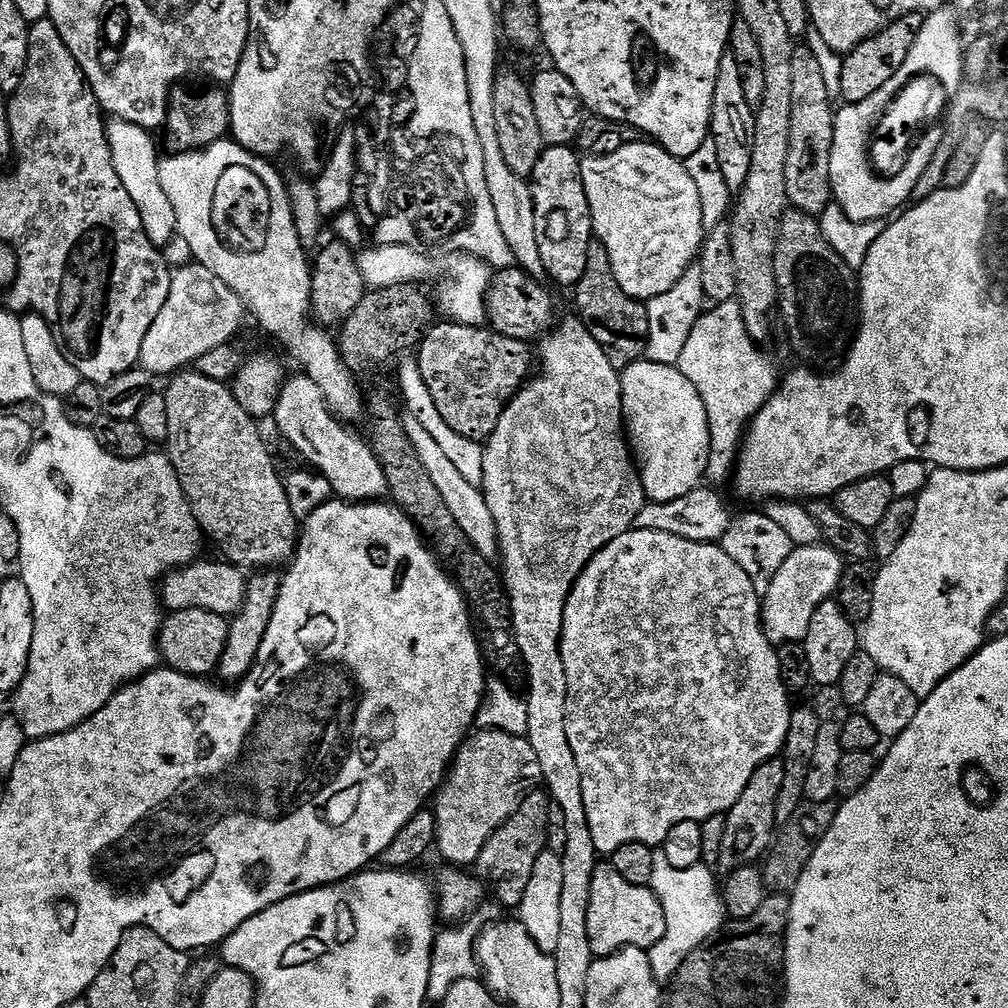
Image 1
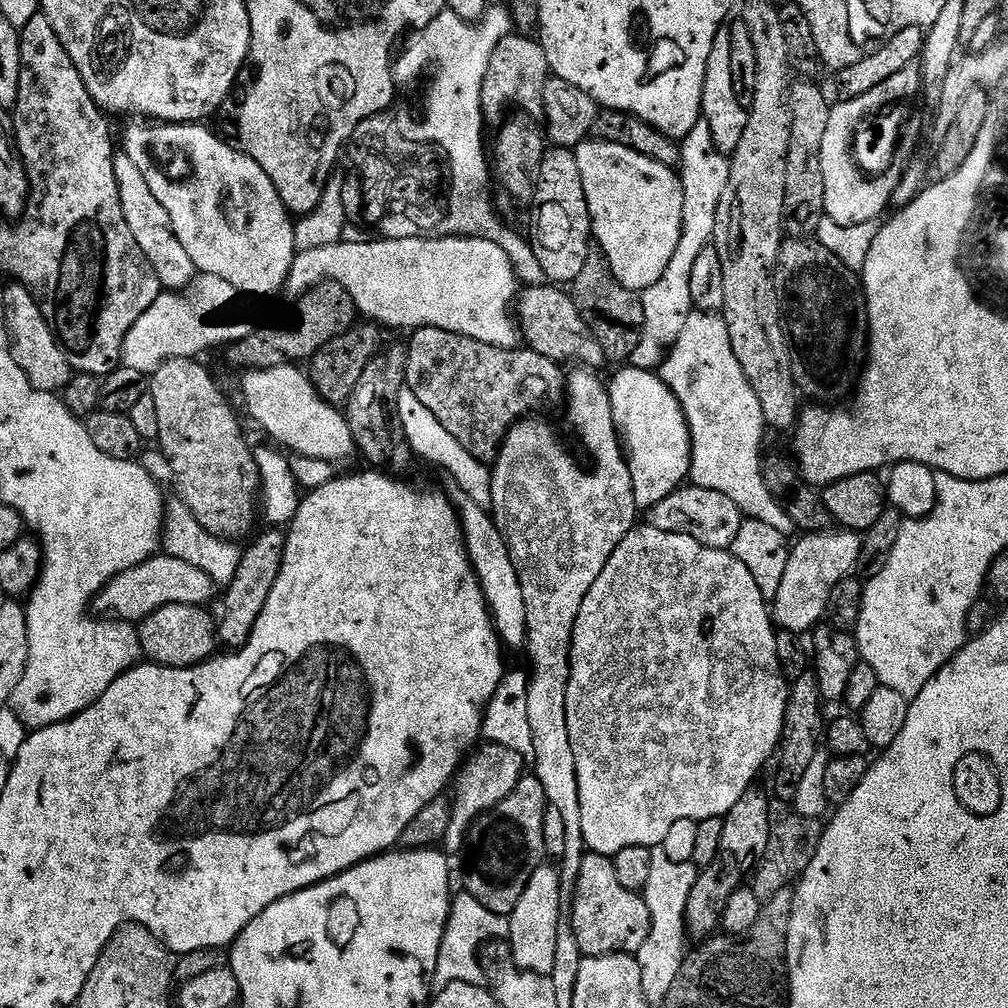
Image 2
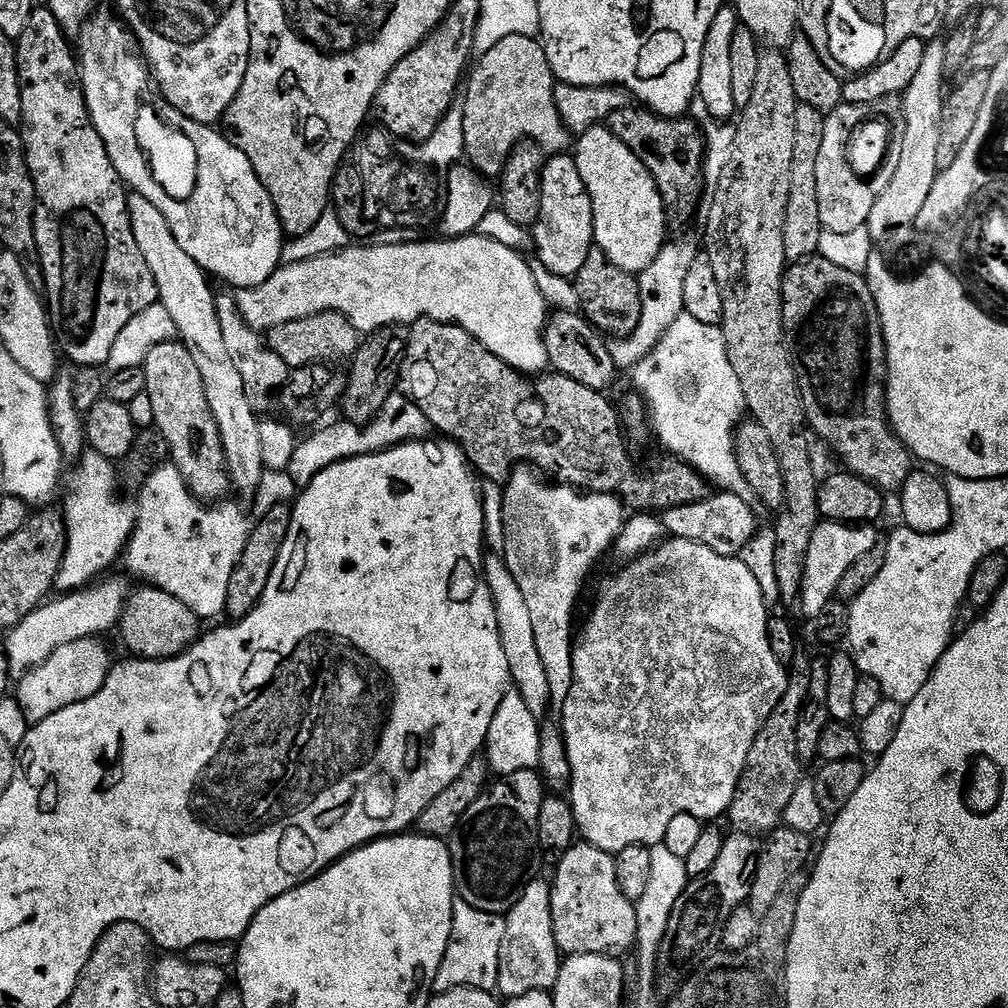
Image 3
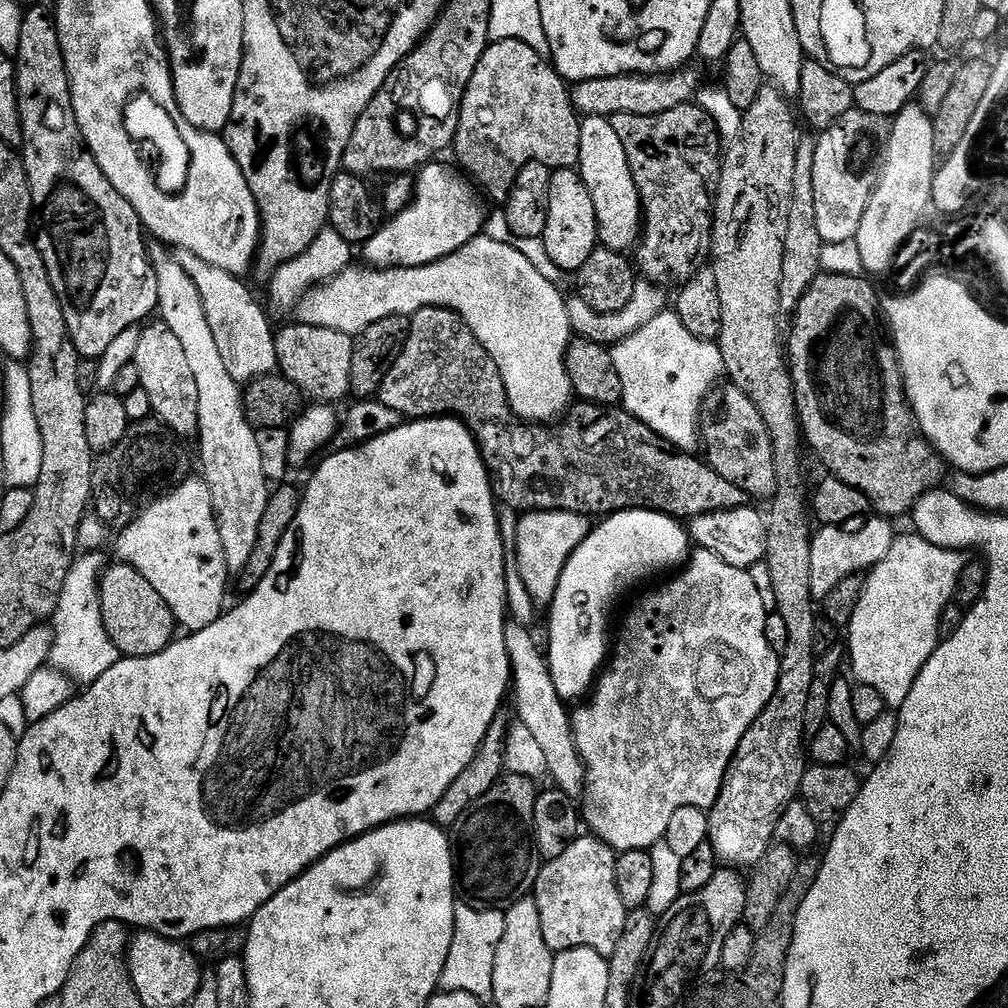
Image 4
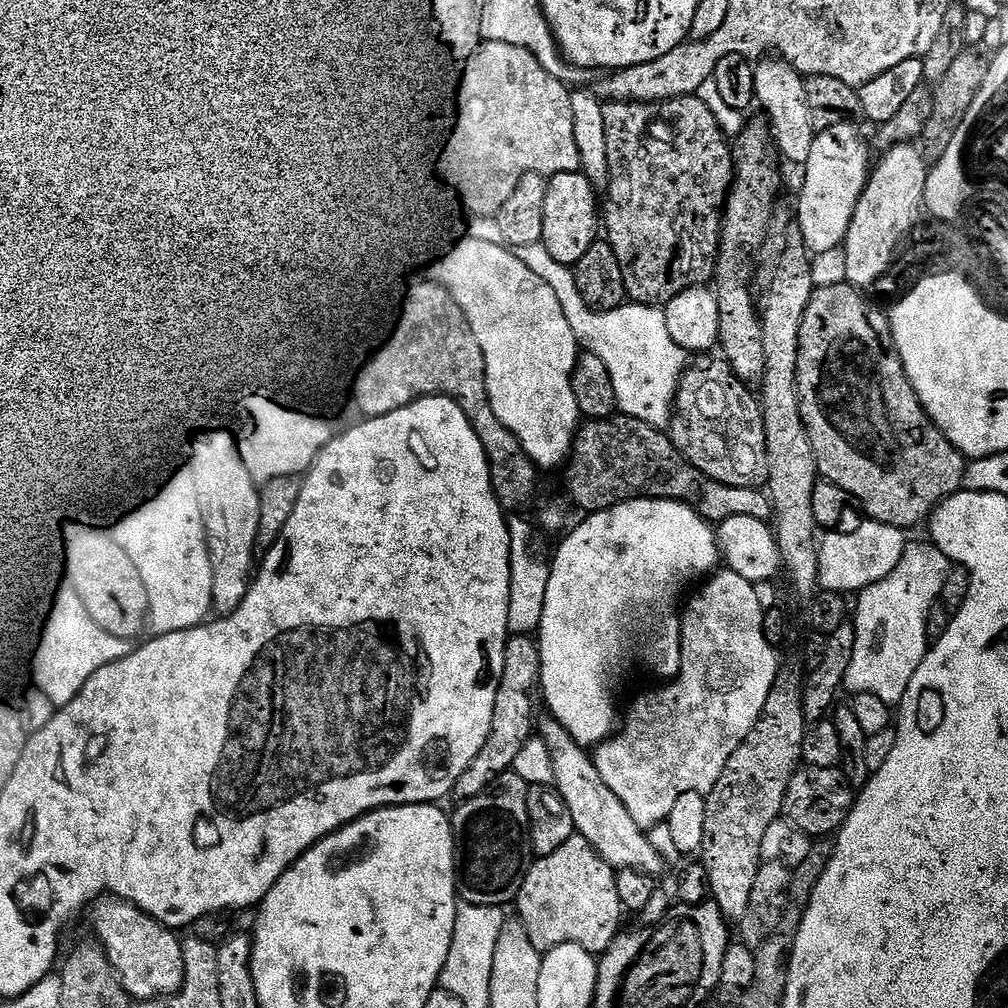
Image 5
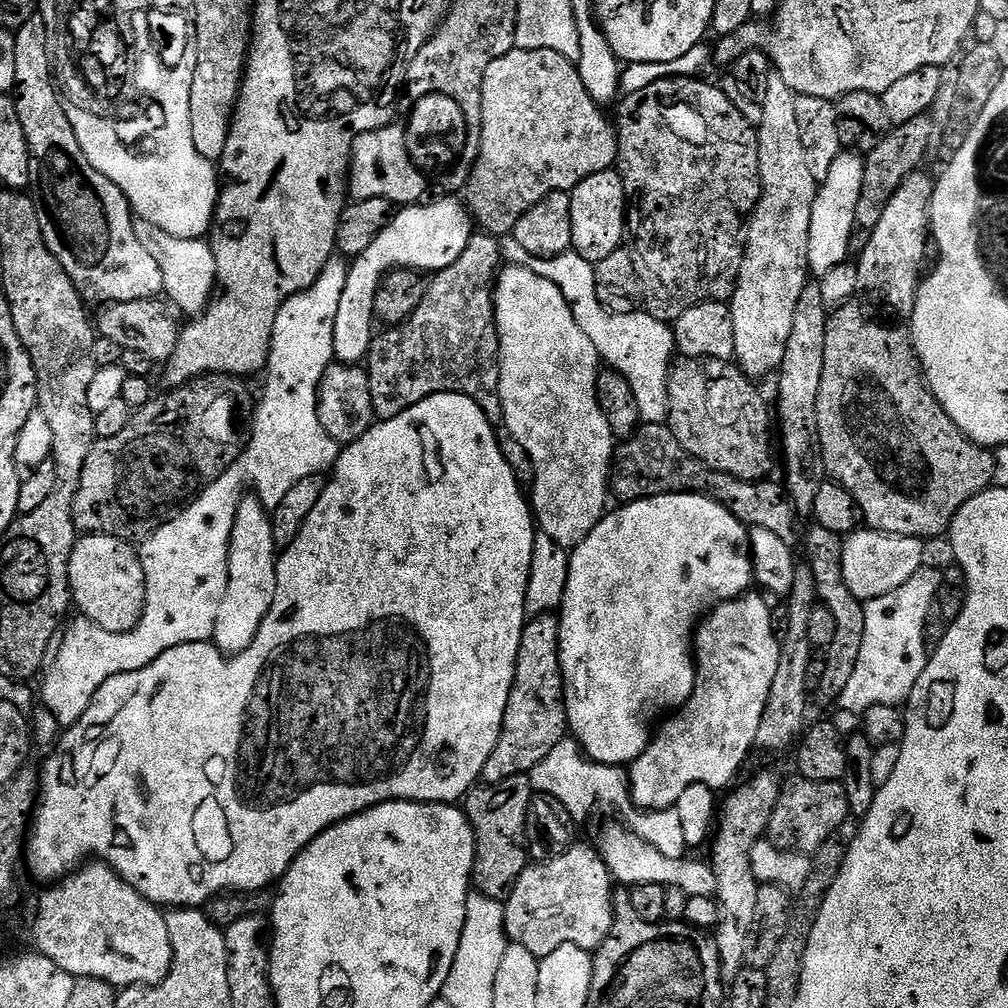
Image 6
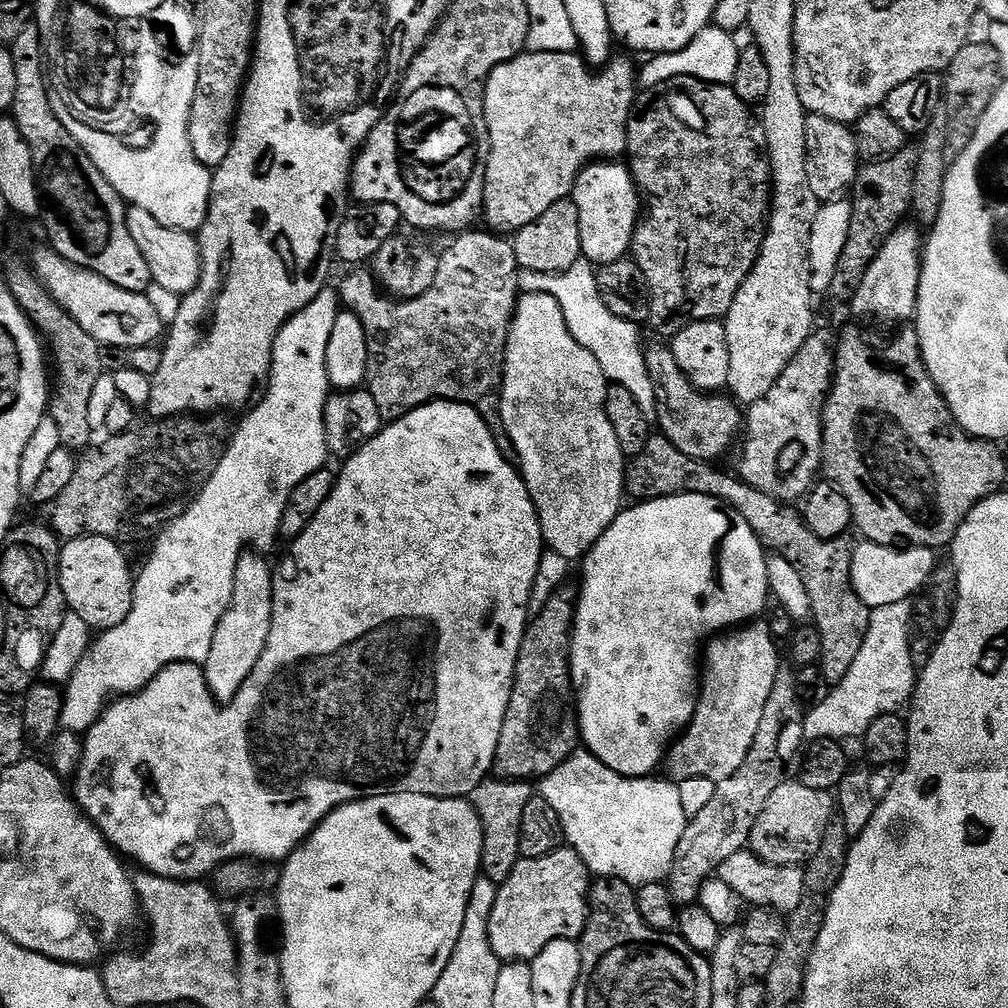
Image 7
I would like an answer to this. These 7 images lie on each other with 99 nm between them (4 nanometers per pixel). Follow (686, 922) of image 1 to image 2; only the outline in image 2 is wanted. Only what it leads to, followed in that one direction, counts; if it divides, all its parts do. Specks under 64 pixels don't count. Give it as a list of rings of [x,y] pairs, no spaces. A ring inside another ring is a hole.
[[[663,847],[652,849],[650,862],[650,882],[646,882],[643,898],[650,910],[650,934],[646,942],[634,954],[642,970],[642,990],[646,994],[649,1005],[663,1005],[670,994],[670,986],[674,986],[674,978],[678,978],[678,970],[686,955],[686,902],[690,902],[690,892],[694,890],[694,882],[698,875],[695,864],[679,864],[666,858]]]

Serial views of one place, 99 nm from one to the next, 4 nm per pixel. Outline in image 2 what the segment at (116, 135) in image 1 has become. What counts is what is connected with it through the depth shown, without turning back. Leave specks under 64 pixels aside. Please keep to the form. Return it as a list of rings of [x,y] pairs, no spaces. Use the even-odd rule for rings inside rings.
[[[117,155],[115,161],[118,190],[122,198],[122,214],[126,214],[126,226],[130,226],[130,234],[134,234],[142,254],[146,254],[150,266],[158,274],[161,289],[187,289],[198,273],[190,254],[186,254],[182,242],[178,242],[174,234],[166,206],[162,206],[162,202],[158,202],[158,198],[150,194],[150,186],[146,186],[142,170],[138,170],[138,166],[134,166],[128,156]]]

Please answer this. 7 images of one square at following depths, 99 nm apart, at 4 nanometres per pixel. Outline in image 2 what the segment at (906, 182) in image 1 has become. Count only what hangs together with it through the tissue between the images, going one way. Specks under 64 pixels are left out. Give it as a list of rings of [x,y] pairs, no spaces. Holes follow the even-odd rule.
[[[830,122],[826,126],[826,135],[822,137],[822,183],[826,186],[826,198],[824,199],[824,214],[825,217],[829,220],[833,220],[834,222],[838,222],[838,226],[858,226],[862,222],[870,222],[871,220],[880,220],[881,217],[885,215],[883,214],[887,208],[890,208],[892,204],[892,195],[894,194],[894,190],[898,186],[898,182],[904,176],[904,172],[895,172],[893,178],[888,180],[880,180],[880,184],[864,184],[864,180],[860,180],[860,176],[856,176],[856,168],[852,168],[852,160],[848,160],[848,136],[852,136],[852,130],[850,130],[850,134],[848,132],[838,132],[838,152],[834,150],[834,146],[836,146],[836,138],[834,138],[834,134],[832,134],[832,126],[836,126],[838,122]]]

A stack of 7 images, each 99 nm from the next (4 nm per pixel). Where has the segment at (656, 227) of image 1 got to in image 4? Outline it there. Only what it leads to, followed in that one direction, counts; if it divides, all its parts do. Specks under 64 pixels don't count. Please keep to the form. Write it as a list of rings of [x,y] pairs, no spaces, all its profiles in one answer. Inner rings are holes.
[[[586,116],[581,119],[578,171],[586,182],[586,190],[590,190],[590,198],[594,198],[599,243],[615,252],[627,253],[642,235],[640,191],[626,162],[622,138],[614,134],[614,126],[609,117]]]

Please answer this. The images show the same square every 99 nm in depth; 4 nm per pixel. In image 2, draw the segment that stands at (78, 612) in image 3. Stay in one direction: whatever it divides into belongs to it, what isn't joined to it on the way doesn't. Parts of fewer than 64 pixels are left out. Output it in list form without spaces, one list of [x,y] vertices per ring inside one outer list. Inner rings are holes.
[[[162,552],[116,575],[95,597],[92,610],[95,615],[104,618],[139,622],[162,606],[207,605],[214,591],[216,585],[205,571]]]

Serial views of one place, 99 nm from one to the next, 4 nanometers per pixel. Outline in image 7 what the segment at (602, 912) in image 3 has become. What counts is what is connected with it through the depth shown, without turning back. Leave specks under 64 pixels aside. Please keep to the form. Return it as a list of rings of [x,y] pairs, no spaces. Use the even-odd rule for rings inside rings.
[[[562,846],[556,852],[533,860],[521,859],[514,866],[510,878],[499,885],[496,901],[490,910],[488,934],[490,946],[501,962],[530,962],[544,947],[555,940],[576,940],[588,924],[588,890],[590,873],[576,851]]]

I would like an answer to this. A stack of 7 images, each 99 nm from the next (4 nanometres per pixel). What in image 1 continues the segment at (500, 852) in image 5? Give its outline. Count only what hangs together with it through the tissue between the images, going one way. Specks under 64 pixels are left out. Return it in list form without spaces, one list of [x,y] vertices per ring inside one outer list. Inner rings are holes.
[[[532,790],[521,799],[517,809],[500,828],[490,834],[482,852],[474,865],[474,872],[489,893],[496,895],[495,903],[505,909],[519,909],[534,862],[538,854],[546,851],[548,846],[548,815],[552,801],[544,790]]]

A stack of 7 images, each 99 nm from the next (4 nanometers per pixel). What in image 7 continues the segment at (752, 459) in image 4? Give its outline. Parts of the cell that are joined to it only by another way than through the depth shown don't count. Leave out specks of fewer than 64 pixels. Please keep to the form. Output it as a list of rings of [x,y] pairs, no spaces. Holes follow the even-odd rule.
[[[667,343],[664,344],[648,344],[644,350],[646,358],[646,370],[650,374],[650,382],[654,382],[654,390],[656,391],[656,414],[655,423],[660,423],[659,431],[666,439],[673,444],[678,450],[682,450],[682,454],[686,454],[695,460],[707,460],[716,462],[720,455],[731,446],[737,443],[738,437],[742,432],[742,408],[735,400],[724,394],[709,394],[701,392],[699,388],[695,388],[688,380],[682,369],[678,366],[678,362],[674,358],[671,347]]]

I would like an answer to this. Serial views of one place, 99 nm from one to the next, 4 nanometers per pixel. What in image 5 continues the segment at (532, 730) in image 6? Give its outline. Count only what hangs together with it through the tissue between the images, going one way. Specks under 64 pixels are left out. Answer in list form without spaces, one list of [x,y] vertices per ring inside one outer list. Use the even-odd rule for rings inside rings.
[[[513,635],[508,642],[506,666],[498,690],[498,702],[494,710],[492,733],[476,761],[468,767],[468,773],[456,783],[457,801],[473,800],[489,791],[505,772],[515,765],[518,754],[528,740],[533,739],[532,727],[536,724],[537,689],[540,687],[540,646],[531,635]]]

